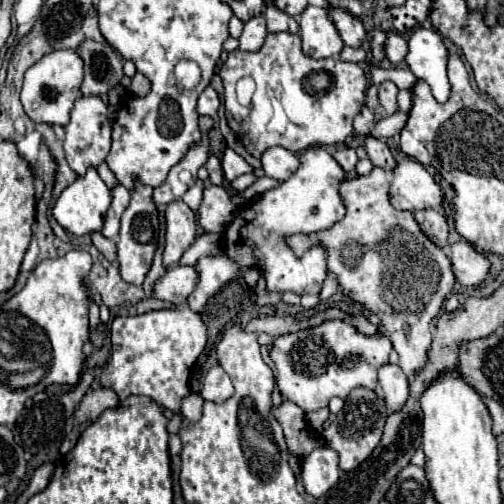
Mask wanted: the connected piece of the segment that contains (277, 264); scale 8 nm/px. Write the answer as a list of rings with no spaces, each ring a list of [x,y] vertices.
[[[324,147],[306,149],[300,155],[300,167],[290,179],[282,181],[280,187],[264,191],[226,227],[220,255],[200,257],[196,261],[194,269],[198,273],[198,285],[186,299],[188,307],[200,313],[206,301],[220,287],[224,287],[230,279],[242,279],[244,271],[250,267],[258,267],[260,277],[266,279],[268,293],[320,293],[320,287],[328,275],[324,247],[316,245],[308,249],[302,257],[296,257],[286,245],[286,237],[294,233],[314,233],[320,229],[328,229],[344,217],[344,203],[338,193],[338,185],[344,177],[344,169]]]

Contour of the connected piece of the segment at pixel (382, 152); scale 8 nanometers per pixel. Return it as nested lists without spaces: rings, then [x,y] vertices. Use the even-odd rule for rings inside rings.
[[[368,135],[368,137],[364,139],[364,147],[366,147],[368,159],[370,159],[376,167],[382,167],[382,169],[390,171],[390,169],[396,165],[396,161],[394,161],[394,157],[392,157],[392,153],[390,153],[390,149],[388,149],[388,145],[386,145],[384,141]]]

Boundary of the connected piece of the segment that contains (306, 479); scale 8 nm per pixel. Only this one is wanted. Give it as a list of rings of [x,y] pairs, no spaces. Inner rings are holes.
[[[330,447],[314,449],[302,459],[302,483],[308,495],[322,497],[338,481],[338,453]]]

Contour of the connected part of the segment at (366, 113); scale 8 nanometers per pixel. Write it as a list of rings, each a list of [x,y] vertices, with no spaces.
[[[364,105],[364,107],[360,109],[360,113],[354,117],[354,133],[366,137],[366,135],[370,133],[372,123],[374,123],[374,113]]]

